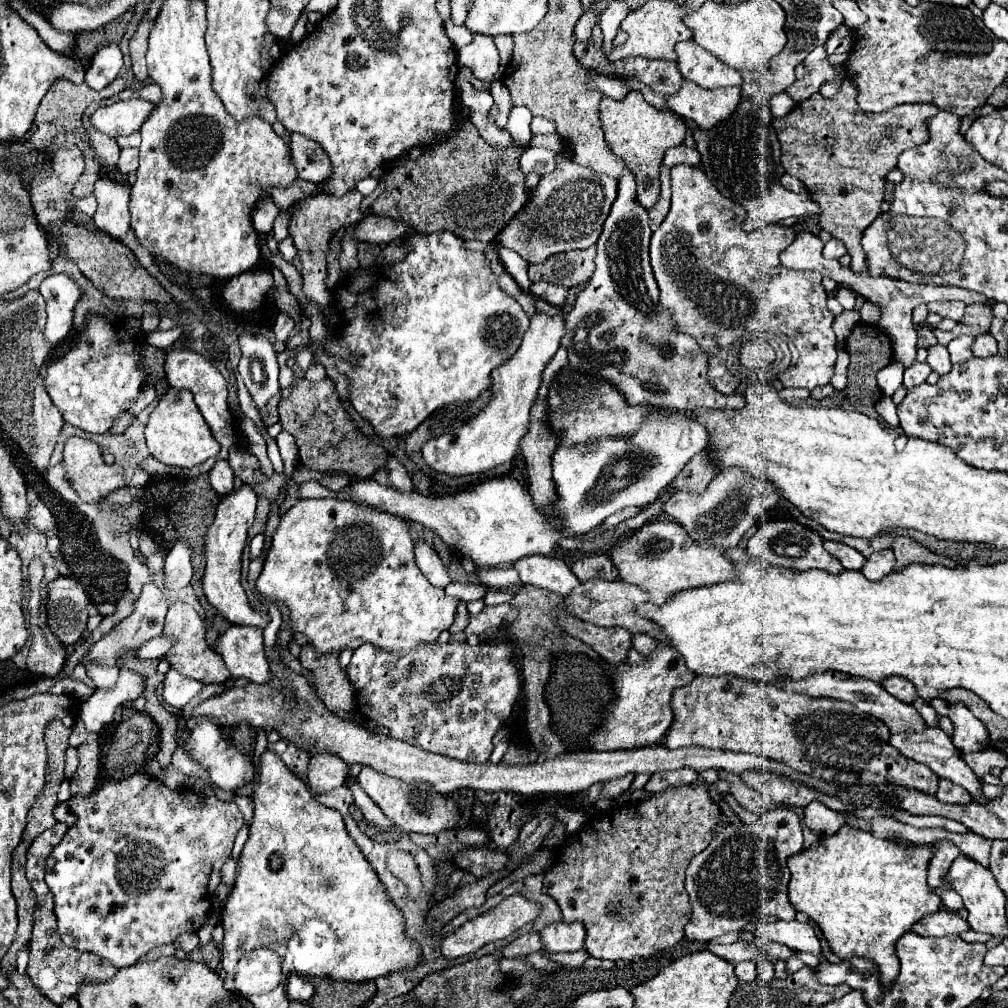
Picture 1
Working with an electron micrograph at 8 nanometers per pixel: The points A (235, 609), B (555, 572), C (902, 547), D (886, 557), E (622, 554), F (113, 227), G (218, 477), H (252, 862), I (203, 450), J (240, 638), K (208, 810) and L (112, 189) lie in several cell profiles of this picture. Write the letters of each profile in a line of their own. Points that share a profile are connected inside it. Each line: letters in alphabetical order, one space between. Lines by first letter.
A
B
C
D
E
F L
G
H
I
J
K

